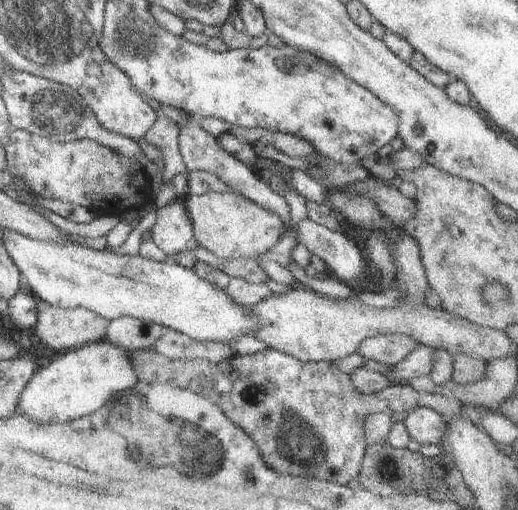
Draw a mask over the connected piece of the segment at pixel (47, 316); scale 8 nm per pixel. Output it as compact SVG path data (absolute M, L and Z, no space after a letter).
M36 298L36 301L39 318L30 333L37 335L39 340L49 349L53 348L59 352L65 350L66 352L89 343L99 342L105 338L110 319L100 317L96 312L86 308L64 309L47 304L39 298Z

